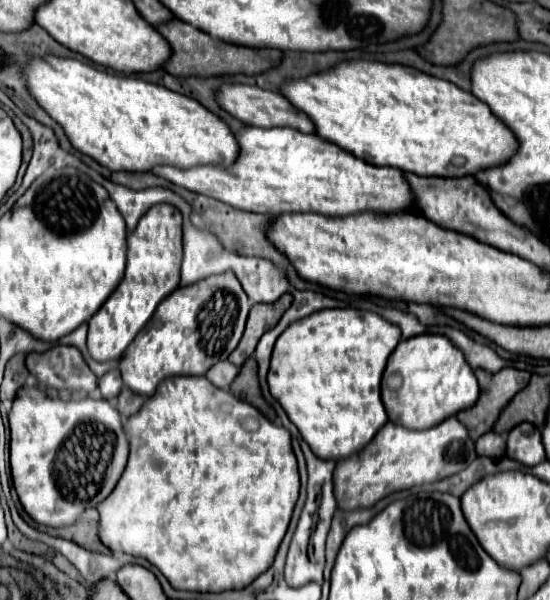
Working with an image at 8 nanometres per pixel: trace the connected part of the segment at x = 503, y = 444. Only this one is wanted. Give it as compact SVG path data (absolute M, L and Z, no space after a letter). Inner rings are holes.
M489 431L477 439L477 453L479 455L501 457L501 455L505 455L505 449L507 449L507 439L495 431Z

